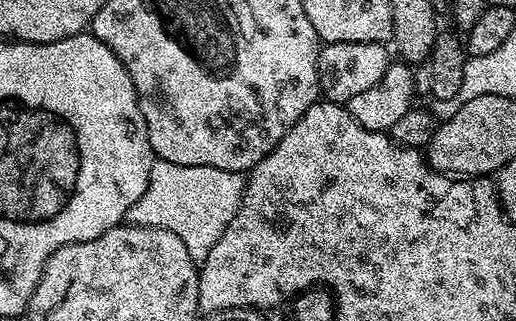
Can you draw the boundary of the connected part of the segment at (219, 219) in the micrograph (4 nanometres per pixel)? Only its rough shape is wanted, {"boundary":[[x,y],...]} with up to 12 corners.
{"boundary":[[152,159],[126,223],[167,228],[202,262],[244,173]]}

